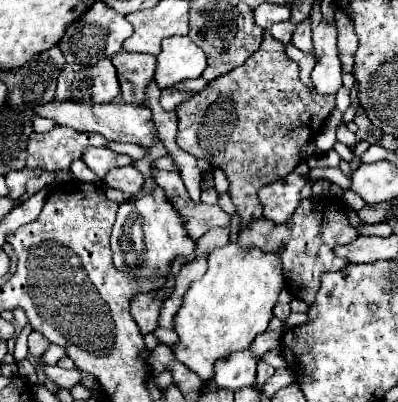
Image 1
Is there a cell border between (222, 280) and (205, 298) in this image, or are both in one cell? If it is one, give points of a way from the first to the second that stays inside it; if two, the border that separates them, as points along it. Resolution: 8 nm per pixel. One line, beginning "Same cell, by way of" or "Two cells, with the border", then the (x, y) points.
Same cell, by way of (215, 291)

